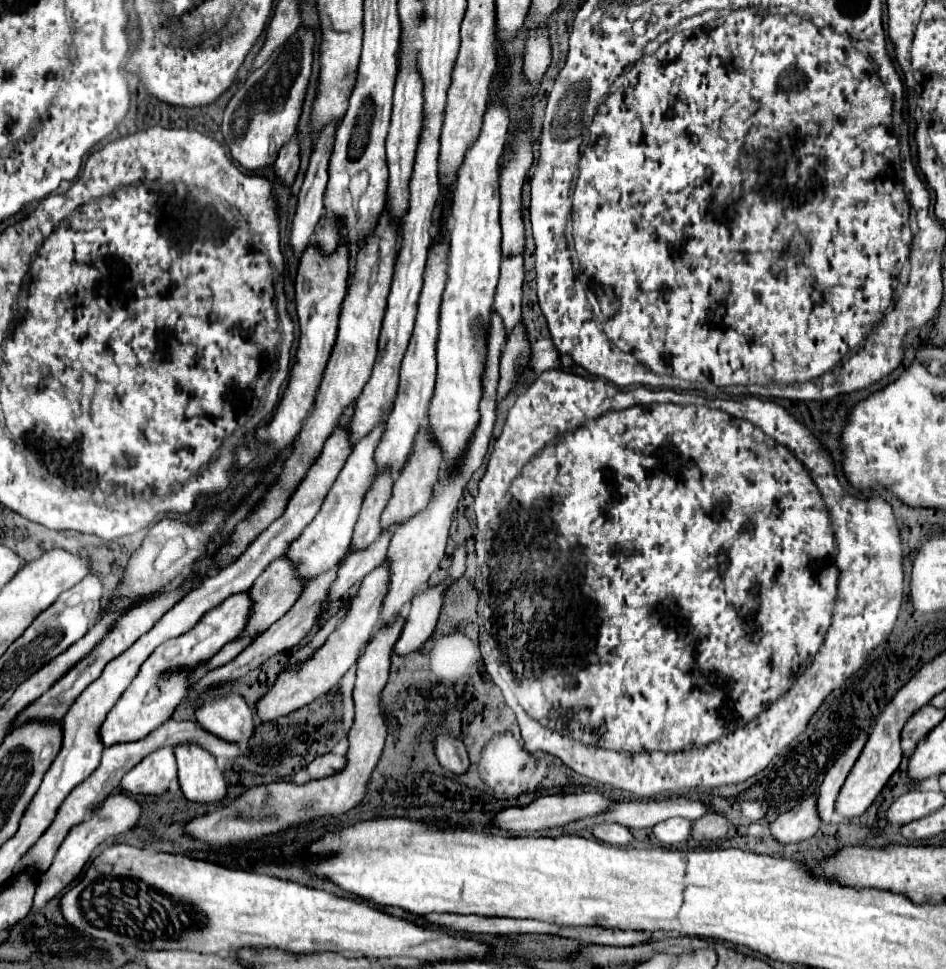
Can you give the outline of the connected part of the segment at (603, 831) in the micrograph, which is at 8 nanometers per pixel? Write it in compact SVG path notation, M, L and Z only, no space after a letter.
M601 824L601 826L591 828L591 834L607 844L613 844L613 846L627 846L635 840L631 830L621 824Z

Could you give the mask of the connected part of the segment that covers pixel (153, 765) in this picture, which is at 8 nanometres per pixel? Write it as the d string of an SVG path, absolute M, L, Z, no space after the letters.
M157 750L141 760L121 780L121 788L131 794L161 796L169 790L169 784L177 778L177 762L173 750Z

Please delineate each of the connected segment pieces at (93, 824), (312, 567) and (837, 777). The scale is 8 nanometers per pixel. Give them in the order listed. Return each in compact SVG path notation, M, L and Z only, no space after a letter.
M111 794L111 796L103 802L103 806L95 812L93 818L89 818L87 822L81 822L81 824L77 824L75 828L71 828L69 836L67 836L67 838L63 840L63 844L59 846L53 864L51 864L49 870L43 872L43 874L39 876L39 880L37 880L37 890L35 890L31 914L33 914L33 912L39 912L49 900L53 900L55 896L59 896L61 890L79 876L79 872L83 870L85 862L91 858L91 852L93 852L101 842L105 842L109 836L117 836L117 834L127 832L129 828L133 828L135 822L137 822L137 818L139 818L139 812L141 812L141 806L139 806L133 798L129 798L127 794Z
M383 426L375 428L367 438L363 438L353 448L353 452L349 454L349 460L345 462L345 468L341 470L341 476L337 476L333 488L327 492L325 502L321 506L321 512L317 512L313 522L289 546L287 558L291 560L291 564L293 564L295 572L297 572L297 580L301 580L303 588L307 586L309 580L315 580L317 576L321 576L321 574L329 572L331 568L339 566L343 556L347 554L347 548L351 544L353 526L355 526L359 510L361 510L363 496L367 494L369 482L373 480L373 450L375 450L383 430L385 430Z
M865 736L853 740L849 744L849 748L829 768L825 780L823 780L821 788L819 788L819 794L817 794L817 816L819 816L819 820L823 824L829 824L829 822L835 820L835 800L837 800L837 794L839 794L841 786L845 784L853 764L857 762L863 744L865 744Z

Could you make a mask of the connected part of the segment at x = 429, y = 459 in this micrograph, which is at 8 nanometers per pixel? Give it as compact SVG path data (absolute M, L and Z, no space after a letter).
M421 428L419 434L417 434L417 440L415 440L415 450L413 450L413 456L409 458L405 470L401 470L399 478L395 480L393 484L393 494L391 494L391 500L385 508L385 512L381 514L381 528L383 532L389 530L391 526L399 526L403 524L405 520L413 518L417 512L423 512L425 506L429 506L429 500L433 496L433 488L439 480L439 468L443 464L443 456L439 452L439 448L435 448L435 444L429 440L429 430L427 428Z

